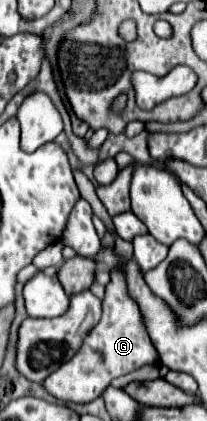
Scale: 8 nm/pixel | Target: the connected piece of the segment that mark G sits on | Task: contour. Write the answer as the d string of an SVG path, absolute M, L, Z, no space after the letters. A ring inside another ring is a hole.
M112 270L110 272L112 280L106 286L106 298L104 298L104 310L102 310L102 320L96 324L96 330L88 336L88 342L80 348L80 354L72 358L72 362L64 362L60 370L50 374L44 380L46 390L56 396L58 400L64 402L92 402L102 392L110 386L110 382L118 376L130 374L146 364L158 364L160 356L158 350L154 348L146 328L144 328L144 318L142 312L128 294L128 280L124 278L124 270Z

